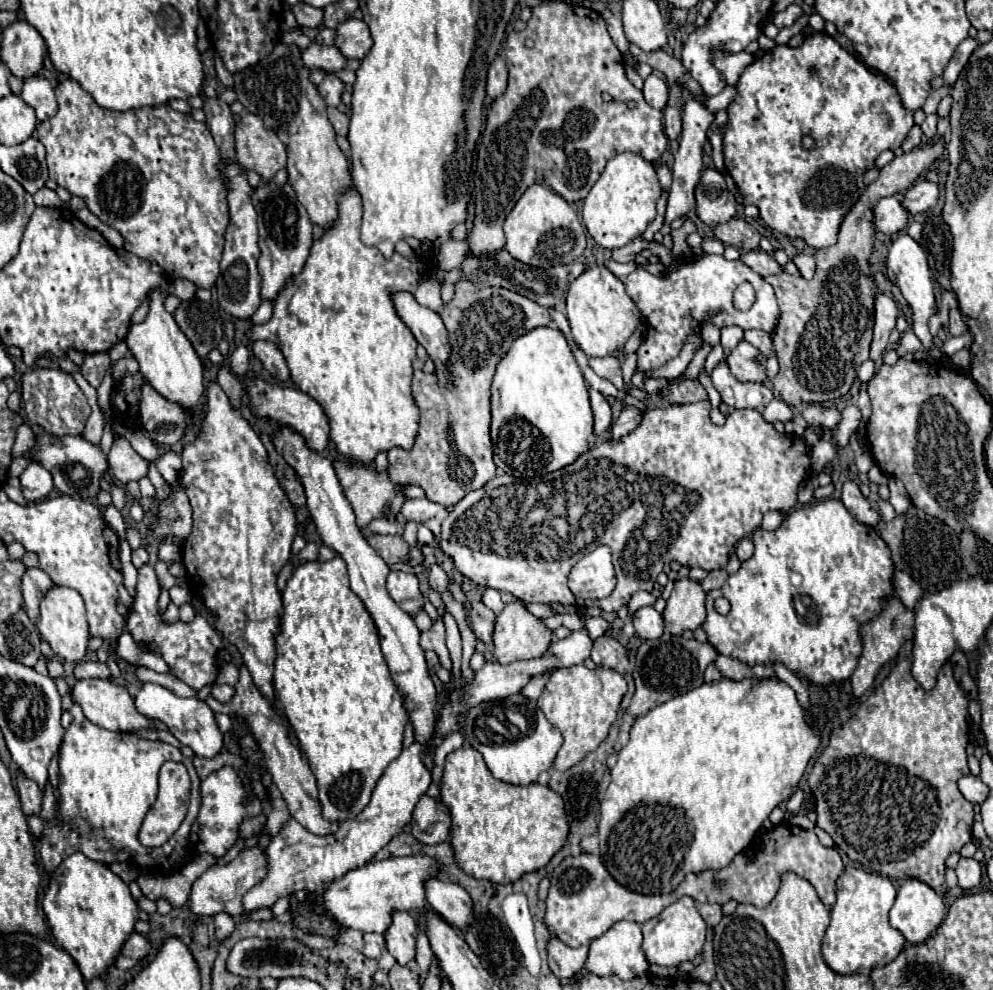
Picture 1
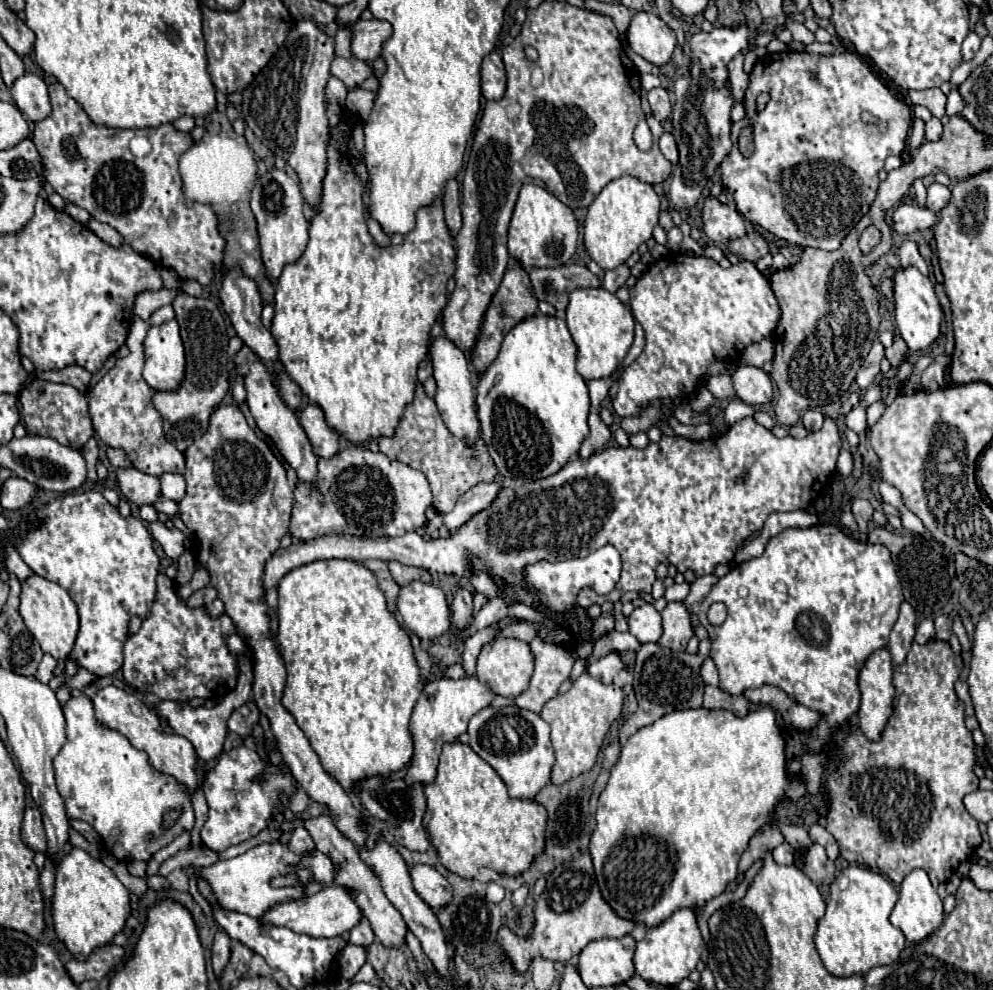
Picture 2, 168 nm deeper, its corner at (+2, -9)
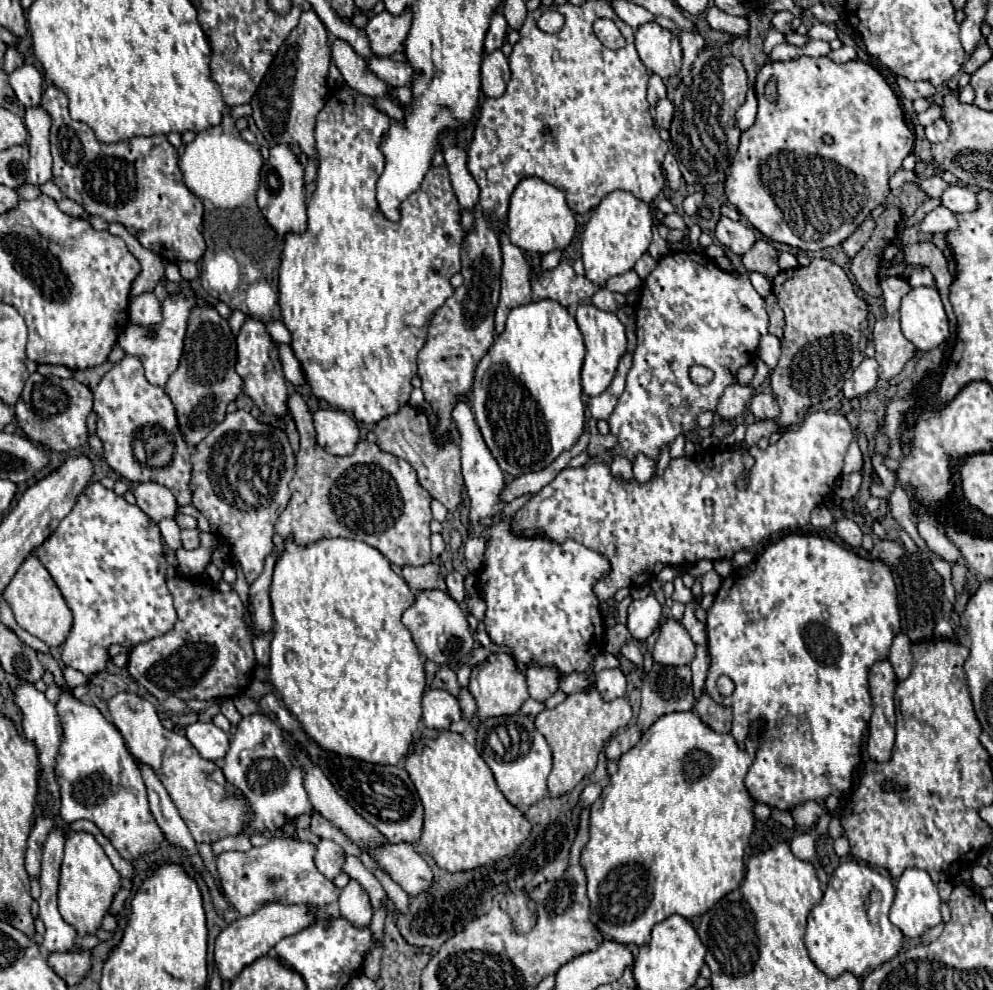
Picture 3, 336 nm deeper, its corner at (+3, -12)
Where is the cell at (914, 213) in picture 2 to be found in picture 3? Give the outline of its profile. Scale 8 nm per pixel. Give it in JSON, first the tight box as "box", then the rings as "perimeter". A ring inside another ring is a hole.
{"box":[920,207,958,235],"perimeter":[[[946,207],[934,209],[934,211],[928,213],[928,215],[924,217],[924,221],[920,223],[920,229],[922,229],[924,233],[930,233],[930,235],[934,235],[934,233],[948,233],[948,231],[952,231],[952,229],[956,229],[956,227],[958,227],[956,213],[952,213],[952,211],[946,209]]]}

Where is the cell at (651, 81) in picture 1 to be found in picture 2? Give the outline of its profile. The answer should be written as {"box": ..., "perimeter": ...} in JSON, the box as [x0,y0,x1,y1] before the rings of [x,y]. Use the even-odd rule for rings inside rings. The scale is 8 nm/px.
{"box":[647,88,671,122],"perimeter":[[[653,88],[647,92],[647,100],[651,104],[653,116],[663,122],[669,114],[671,114],[671,102],[669,102],[669,94],[663,88]]]}

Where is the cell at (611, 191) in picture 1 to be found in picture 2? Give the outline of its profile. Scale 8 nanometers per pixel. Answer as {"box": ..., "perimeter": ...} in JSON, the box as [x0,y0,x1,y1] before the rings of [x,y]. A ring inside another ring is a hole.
{"box":[583,176,661,268],"perimeter":[[[621,176],[611,180],[593,200],[593,204],[587,210],[585,216],[585,232],[583,232],[583,240],[585,240],[585,248],[589,252],[589,256],[603,268],[617,268],[619,264],[623,264],[633,252],[637,252],[637,248],[647,242],[653,234],[653,228],[657,226],[657,218],[659,218],[659,210],[661,210],[661,200],[655,194],[651,184],[645,184],[641,180],[637,180],[635,176]]]}

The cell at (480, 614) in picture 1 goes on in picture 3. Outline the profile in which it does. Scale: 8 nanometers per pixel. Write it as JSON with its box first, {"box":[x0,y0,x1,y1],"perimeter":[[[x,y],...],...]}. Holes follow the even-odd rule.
{"box":[446,571,466,603],"perimeter":[[[450,571],[446,575],[446,585],[448,585],[448,593],[452,599],[456,599],[458,603],[464,601],[466,593],[464,593],[464,577],[458,571]]]}

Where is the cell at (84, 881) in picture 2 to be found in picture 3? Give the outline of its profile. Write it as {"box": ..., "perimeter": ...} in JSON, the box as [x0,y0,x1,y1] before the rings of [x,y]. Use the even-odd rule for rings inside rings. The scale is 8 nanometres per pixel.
{"box":[58,831,120,935],"perimeter":[[[70,831],[66,835],[64,845],[64,861],[60,871],[60,889],[58,889],[58,909],[64,921],[72,921],[76,925],[78,935],[94,933],[102,917],[108,913],[110,903],[120,889],[120,875],[112,867],[110,859],[106,857],[100,843],[94,839],[92,833],[86,831]]]}

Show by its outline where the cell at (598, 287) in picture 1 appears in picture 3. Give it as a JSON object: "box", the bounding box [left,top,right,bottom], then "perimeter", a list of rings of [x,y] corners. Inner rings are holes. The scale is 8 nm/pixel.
{"box":[574,303,628,397],"perimeter":[[[592,303],[578,305],[574,317],[576,317],[576,323],[578,323],[582,335],[584,335],[584,343],[586,343],[586,359],[584,359],[584,367],[582,367],[582,389],[584,389],[584,395],[596,397],[610,385],[610,381],[616,373],[618,361],[628,347],[626,331],[614,313],[600,311]]]}

